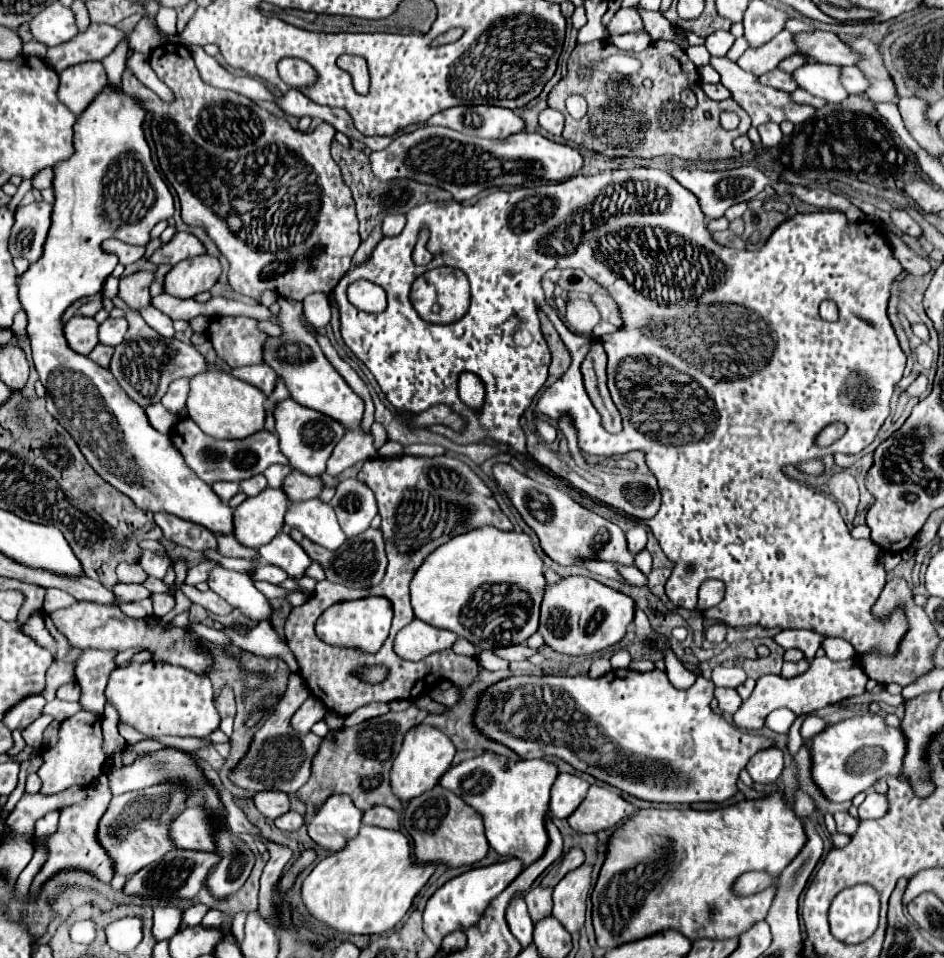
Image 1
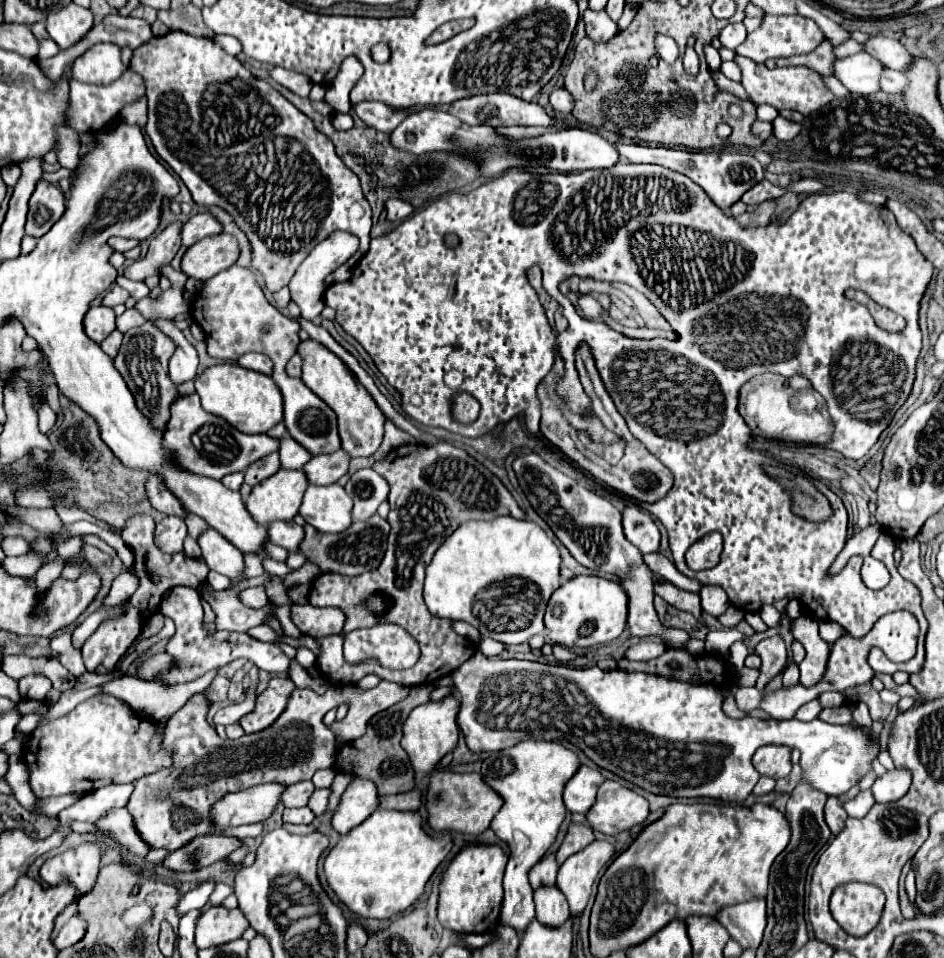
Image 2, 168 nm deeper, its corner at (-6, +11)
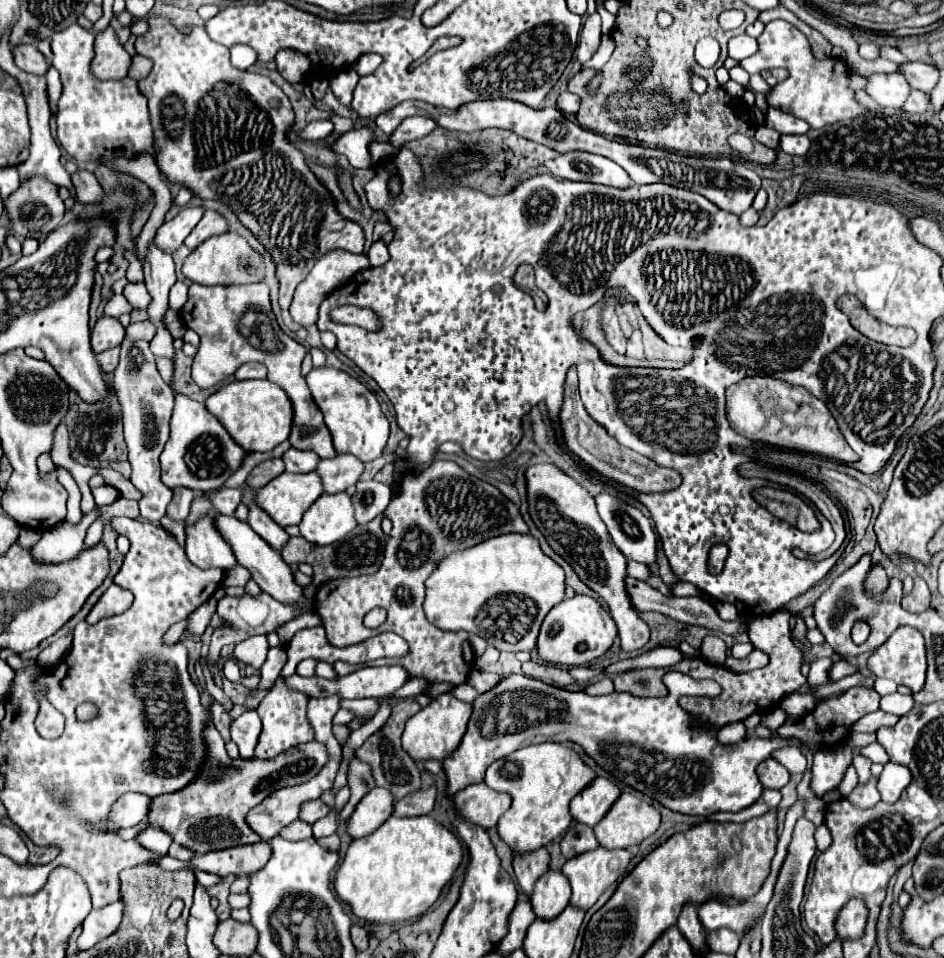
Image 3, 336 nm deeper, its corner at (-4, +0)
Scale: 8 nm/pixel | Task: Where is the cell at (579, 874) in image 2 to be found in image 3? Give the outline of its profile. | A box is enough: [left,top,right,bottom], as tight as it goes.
[563,847,633,911]

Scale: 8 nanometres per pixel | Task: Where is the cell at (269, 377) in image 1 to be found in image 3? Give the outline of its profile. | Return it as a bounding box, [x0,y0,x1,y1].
[235,363,267,381]

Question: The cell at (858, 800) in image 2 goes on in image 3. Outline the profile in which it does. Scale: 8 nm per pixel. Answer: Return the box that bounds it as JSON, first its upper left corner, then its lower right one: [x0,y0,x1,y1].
[847,777,881,809]

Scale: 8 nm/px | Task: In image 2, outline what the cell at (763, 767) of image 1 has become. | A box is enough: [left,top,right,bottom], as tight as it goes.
[753,746,791,778]

